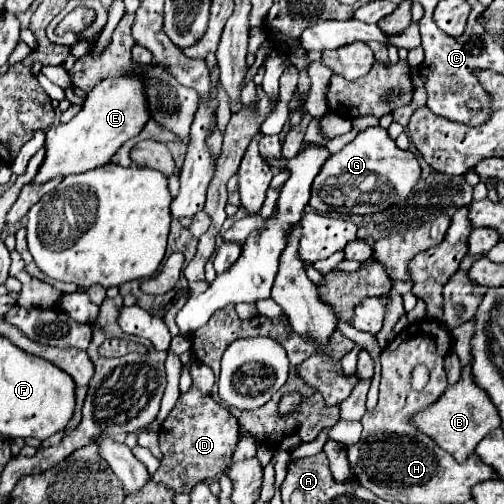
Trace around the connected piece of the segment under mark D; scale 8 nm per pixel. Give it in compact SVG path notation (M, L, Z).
M195 385L187 393L179 395L177 405L163 421L159 431L161 445L161 465L153 475L153 481L163 483L175 493L189 493L197 483L217 479L231 465L231 455L239 441L239 423L229 413L211 399L211 395L201 393Z

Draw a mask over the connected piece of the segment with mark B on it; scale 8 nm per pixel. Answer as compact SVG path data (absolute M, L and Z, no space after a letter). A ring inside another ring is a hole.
M467 365L463 367L459 381L455 385L449 385L437 399L437 403L427 405L421 413L415 413L413 425L417 425L417 429L421 429L421 433L425 433L427 437L433 437L433 441L441 445L441 449L449 451L455 457L455 461L465 461L475 453L475 447L485 435L501 427L501 417L489 395L479 385L475 385L471 365Z

